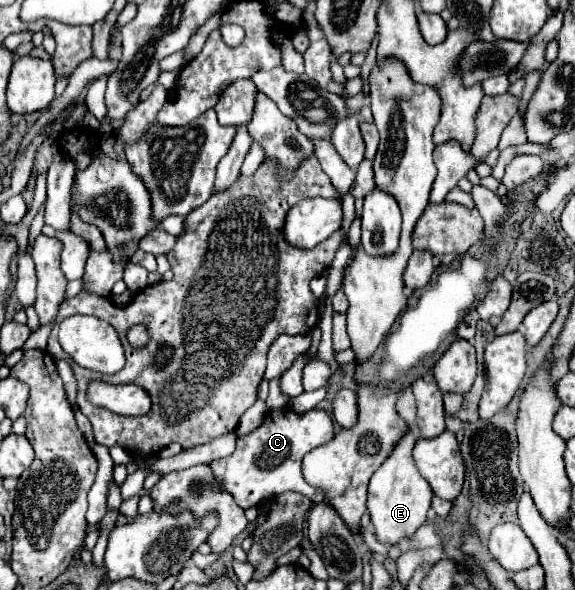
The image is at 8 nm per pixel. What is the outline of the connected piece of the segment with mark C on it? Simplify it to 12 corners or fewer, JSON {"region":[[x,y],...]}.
{"region":[[272,409],[210,463],[238,505],[312,503],[302,457],[334,439],[326,411]]}

